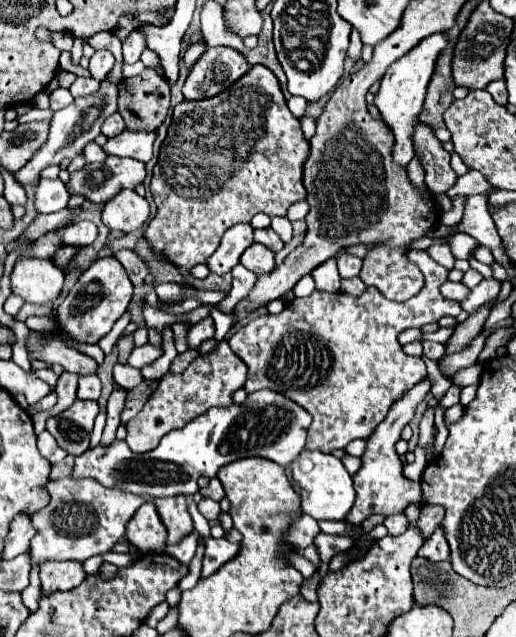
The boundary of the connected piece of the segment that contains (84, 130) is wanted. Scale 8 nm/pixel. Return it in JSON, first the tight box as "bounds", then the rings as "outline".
{"bounds":[16,81,120,185],"outline":[[[102,81],[100,89],[94,95],[86,95],[86,97],[78,97],[74,99],[68,107],[60,109],[54,113],[52,117],[52,127],[50,127],[50,137],[48,141],[36,151],[34,159],[26,163],[26,167],[22,167],[16,177],[22,185],[32,183],[36,185],[40,179],[40,171],[48,165],[60,165],[62,159],[70,159],[76,157],[86,143],[90,143],[98,133],[100,133],[100,125],[106,117],[110,117],[112,113],[116,113],[116,99],[118,99],[118,85],[120,83],[112,83],[112,81]]]}

